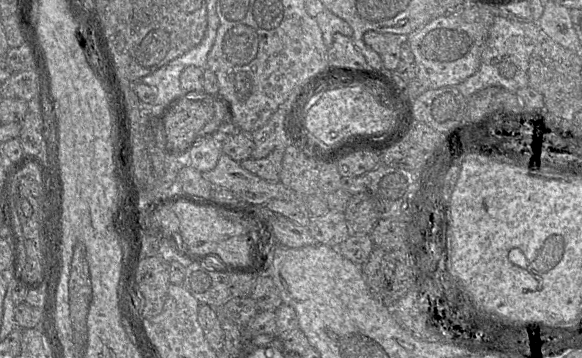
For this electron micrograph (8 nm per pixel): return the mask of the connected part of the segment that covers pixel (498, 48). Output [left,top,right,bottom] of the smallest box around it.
[457,16,541,101]

